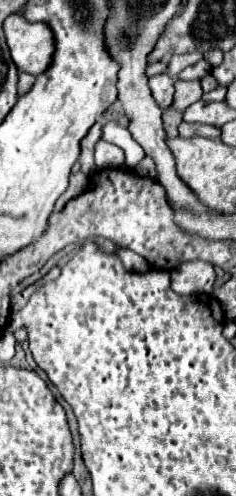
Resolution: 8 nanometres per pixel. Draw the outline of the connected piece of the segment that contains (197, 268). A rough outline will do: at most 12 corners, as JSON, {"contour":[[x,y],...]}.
{"contour":[[195,260],[170,272],[171,288],[180,295],[212,294],[212,264]]}

